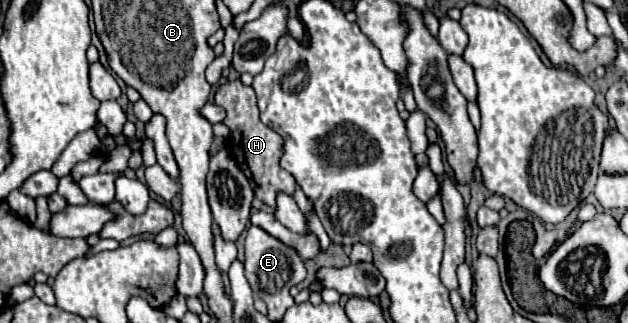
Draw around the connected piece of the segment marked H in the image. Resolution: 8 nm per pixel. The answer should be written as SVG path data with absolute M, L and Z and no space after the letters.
M240 79L232 81L232 83L228 81L228 83L218 87L218 91L214 95L214 103L226 109L224 123L232 131L232 137L228 141L230 151L234 153L234 157L240 159L240 169L246 173L248 181L252 183L256 197L262 199L266 205L274 207L274 197L276 197L278 191L292 195L296 181L288 171L284 171L280 167L280 159L282 159L282 153L284 153L284 141L274 129L270 129L268 125L264 125L260 121L260 111L258 111L258 105L256 105L254 89L242 85Z

